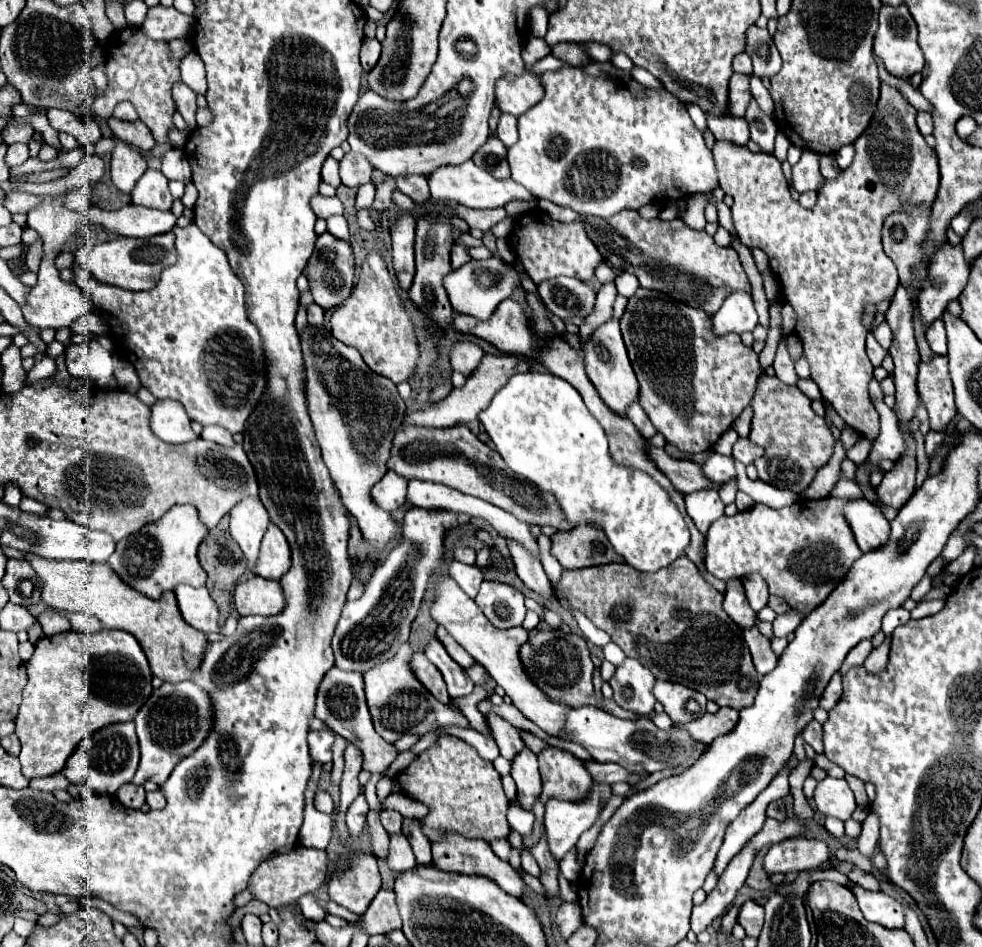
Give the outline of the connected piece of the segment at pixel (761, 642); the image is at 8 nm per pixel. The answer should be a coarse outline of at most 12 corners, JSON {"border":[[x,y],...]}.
{"border":[[753,628],[743,630],[759,674],[767,674],[777,666],[771,640]]}

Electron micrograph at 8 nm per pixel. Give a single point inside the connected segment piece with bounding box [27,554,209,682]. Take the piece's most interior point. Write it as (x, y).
(174, 650)

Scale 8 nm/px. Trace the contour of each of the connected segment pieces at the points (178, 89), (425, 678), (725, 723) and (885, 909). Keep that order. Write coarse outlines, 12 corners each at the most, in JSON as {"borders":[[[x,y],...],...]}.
{"borders":[[[183,82],[173,88],[179,114],[191,130],[195,124],[197,94]],[[415,652],[409,666],[415,678],[443,704],[449,694],[441,672]],[[729,708],[705,714],[681,728],[711,744],[729,734],[739,720]],[[851,886],[863,916],[885,928],[905,926],[891,896]]]}

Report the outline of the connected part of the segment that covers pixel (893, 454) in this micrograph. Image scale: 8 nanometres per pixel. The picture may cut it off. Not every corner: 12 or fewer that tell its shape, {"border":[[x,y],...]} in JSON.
{"border":[[879,380],[869,382],[873,406],[881,416],[881,434],[873,440],[863,466],[895,462],[905,450],[893,410],[883,402]]}

